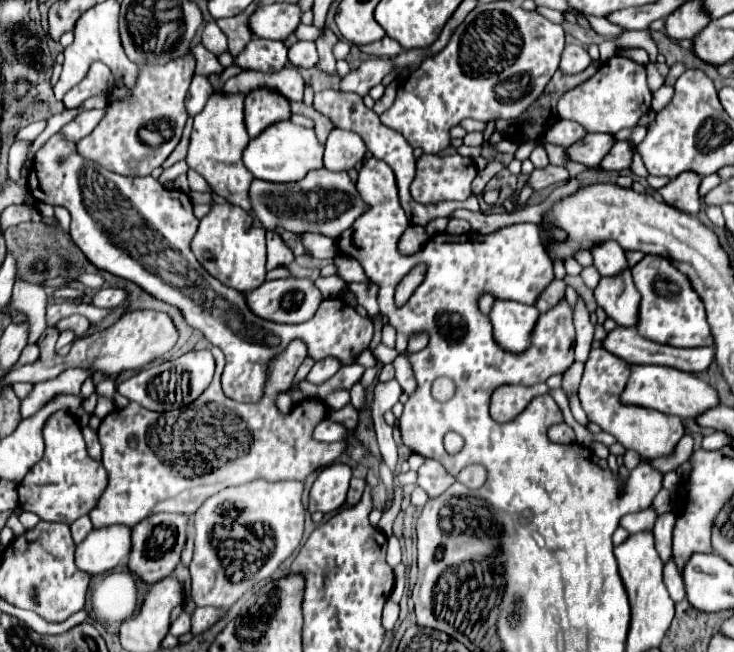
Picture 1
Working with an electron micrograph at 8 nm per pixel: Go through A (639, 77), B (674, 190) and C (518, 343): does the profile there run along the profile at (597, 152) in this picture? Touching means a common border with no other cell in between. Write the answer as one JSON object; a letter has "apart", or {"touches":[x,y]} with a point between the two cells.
{"A":{"touches":[600,132]},"B":"apart","C":"apart"}

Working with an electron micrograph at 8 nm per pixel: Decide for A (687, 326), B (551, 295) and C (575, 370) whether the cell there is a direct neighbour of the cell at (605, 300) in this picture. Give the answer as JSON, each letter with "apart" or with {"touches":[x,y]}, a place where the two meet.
{"A":{"touches":[638,293]},"B":"apart","C":"apart"}

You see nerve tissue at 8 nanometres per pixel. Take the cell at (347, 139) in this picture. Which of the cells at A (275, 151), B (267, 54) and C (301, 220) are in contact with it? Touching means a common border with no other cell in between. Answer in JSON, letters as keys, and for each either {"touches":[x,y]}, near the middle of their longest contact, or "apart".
{"A":{"touches":[322,156]},"B":"apart","C":{"touches":[335,170]}}

